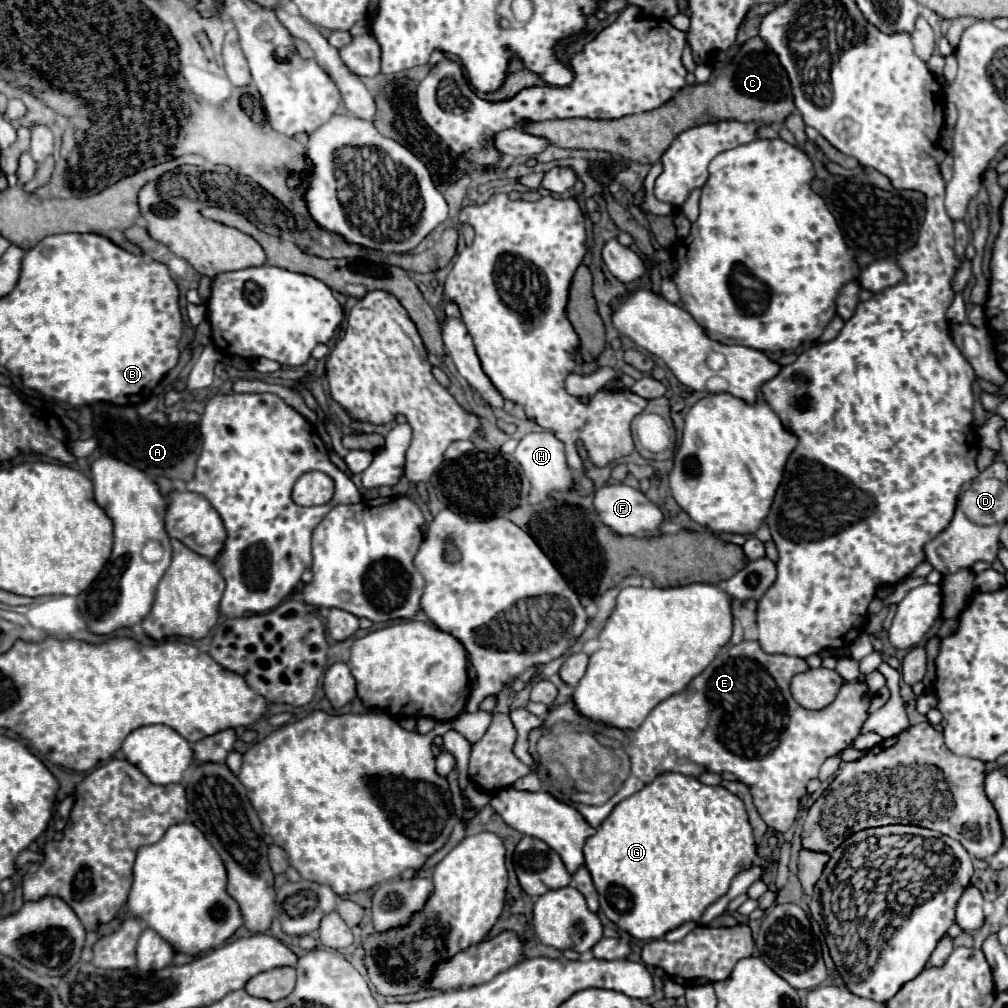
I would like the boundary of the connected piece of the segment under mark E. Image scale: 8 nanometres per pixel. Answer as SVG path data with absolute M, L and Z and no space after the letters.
M743 640L737 646L723 648L715 656L715 660L697 678L689 682L683 692L673 694L661 704L657 704L637 730L621 732L621 738L627 746L625 750L631 756L633 778L627 778L623 788L603 806L575 804L575 808L585 816L585 820L593 828L599 828L615 804L639 792L661 772L679 772L683 776L693 778L701 776L703 772L731 772L749 786L755 806L757 810L761 810L761 816L765 818L769 828L773 828L775 832L787 832L797 818L799 798L807 794L807 782L819 774L819 766L825 762L825 758L833 754L845 754L845 762L853 762L863 756L863 752L851 748L851 740L859 734L861 724L867 720L867 685L863 682L845 682L831 706L827 706L825 710L805 710L793 700L789 684L795 674L807 670L809 664L803 658L785 654L765 654L759 642Z

